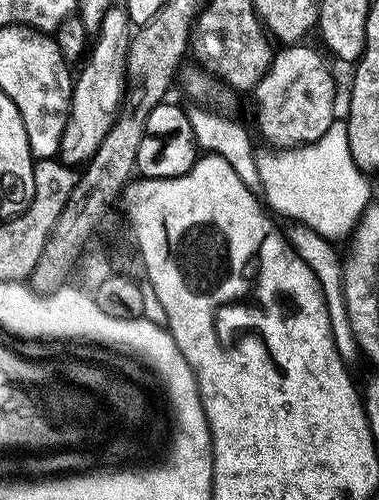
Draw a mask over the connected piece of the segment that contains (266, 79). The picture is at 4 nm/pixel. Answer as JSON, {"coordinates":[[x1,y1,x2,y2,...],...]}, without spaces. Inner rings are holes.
{"coordinates":[[308,44,277,49,270,68,251,91,250,98,256,101,256,130,277,151,315,142,337,117,336,82,331,68,324,63,325,55,317,50,311,50]]}

